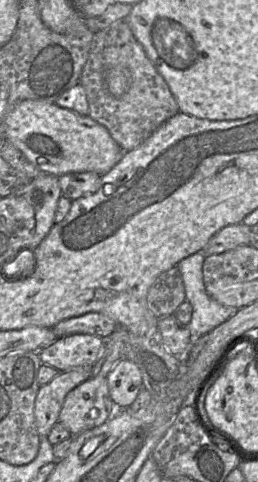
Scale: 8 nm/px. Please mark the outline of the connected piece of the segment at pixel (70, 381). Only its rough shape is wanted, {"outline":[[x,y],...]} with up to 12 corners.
{"outline":[[92,367],[59,372],[40,386],[34,416],[41,437],[58,422],[66,395]]}

